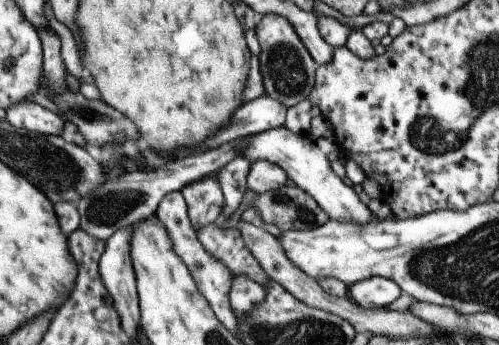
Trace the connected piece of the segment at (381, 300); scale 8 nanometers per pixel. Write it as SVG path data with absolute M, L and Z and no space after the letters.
M372 277L347 287L347 298L365 309L386 308L401 295L401 290L384 277Z

